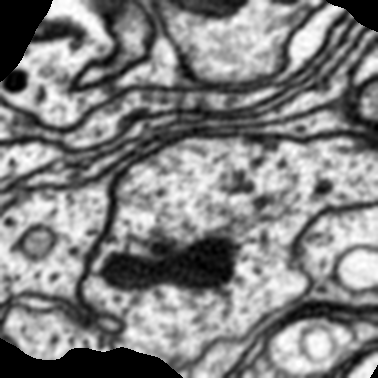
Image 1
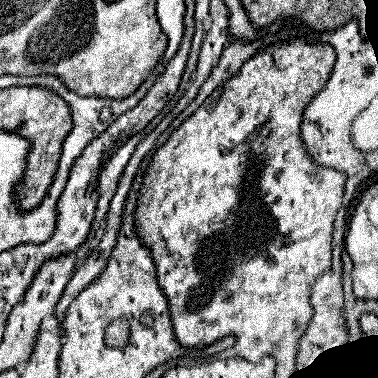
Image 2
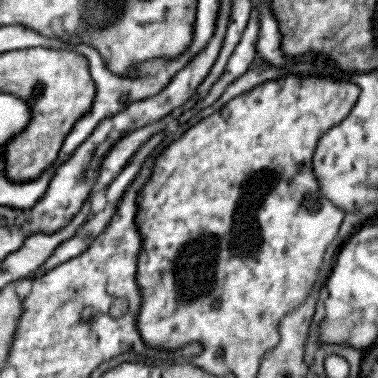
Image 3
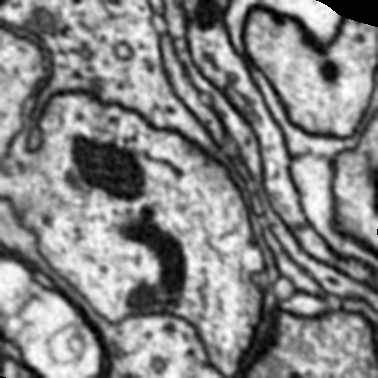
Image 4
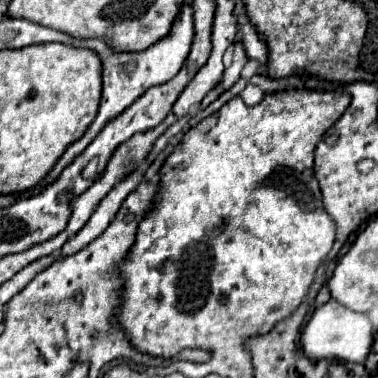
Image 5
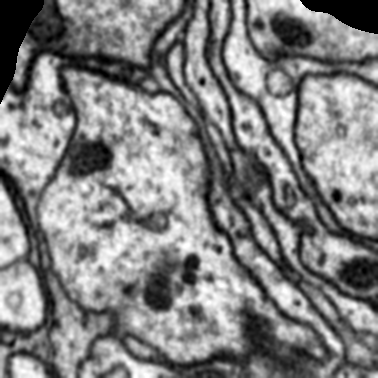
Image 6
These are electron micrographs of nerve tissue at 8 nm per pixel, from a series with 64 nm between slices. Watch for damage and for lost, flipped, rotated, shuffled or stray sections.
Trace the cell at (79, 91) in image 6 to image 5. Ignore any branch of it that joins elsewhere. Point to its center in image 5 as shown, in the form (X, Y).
(239, 228)

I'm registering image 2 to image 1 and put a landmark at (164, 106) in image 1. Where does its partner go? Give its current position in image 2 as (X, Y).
(114, 146)

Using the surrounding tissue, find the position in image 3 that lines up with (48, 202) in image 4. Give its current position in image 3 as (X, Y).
(245, 319)

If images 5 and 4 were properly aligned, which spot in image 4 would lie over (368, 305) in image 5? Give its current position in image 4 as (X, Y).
(23, 323)

